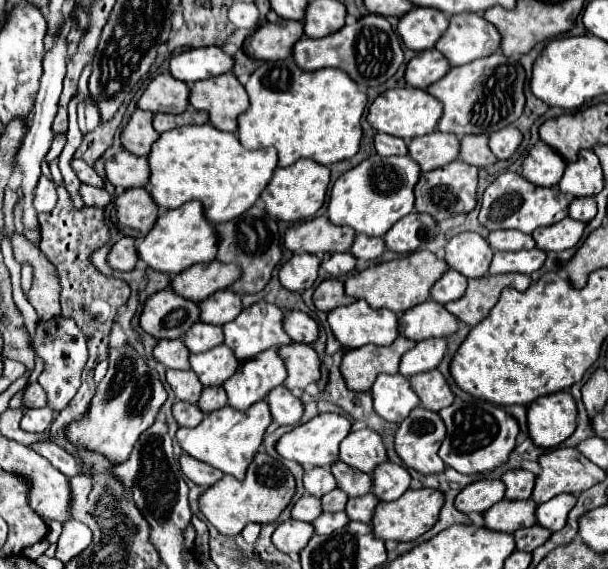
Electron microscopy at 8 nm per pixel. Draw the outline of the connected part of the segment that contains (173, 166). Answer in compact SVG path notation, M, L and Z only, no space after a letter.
M210 123L184 125L162 133L148 155L150 195L160 209L176 209L184 201L200 201L210 223L224 223L242 215L260 197L276 169L276 149L244 149L234 133L224 133Z

